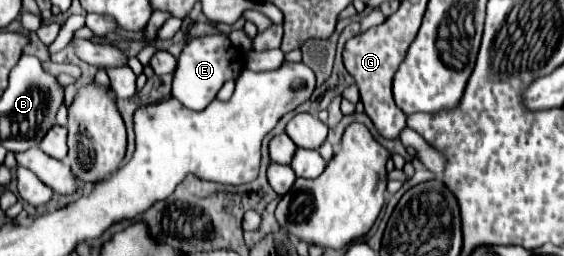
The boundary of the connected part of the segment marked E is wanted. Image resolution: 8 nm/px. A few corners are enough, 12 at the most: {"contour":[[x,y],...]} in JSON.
{"contour":[[227,35],[191,39],[171,95],[203,111],[243,57]]}

